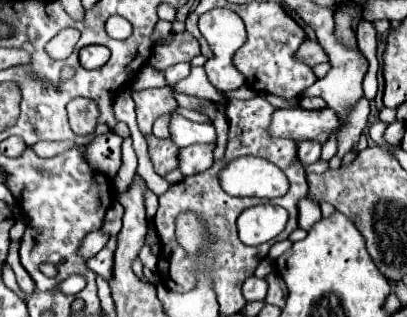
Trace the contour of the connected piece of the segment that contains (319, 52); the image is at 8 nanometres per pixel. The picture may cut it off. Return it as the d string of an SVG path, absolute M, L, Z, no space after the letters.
M306 39L306 41L302 43L302 47L298 49L296 55L298 55L306 65L310 65L310 67L328 61L328 55L326 55L324 47L320 47L320 43L318 43L316 39Z

